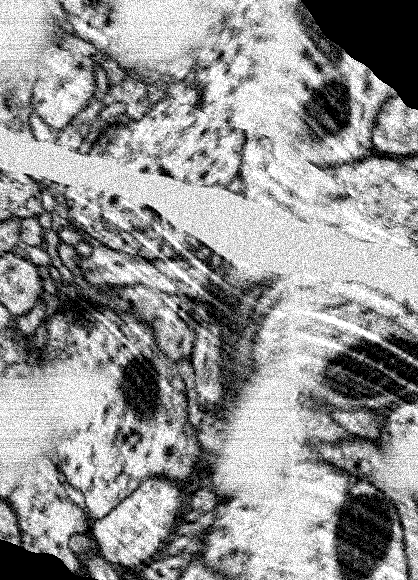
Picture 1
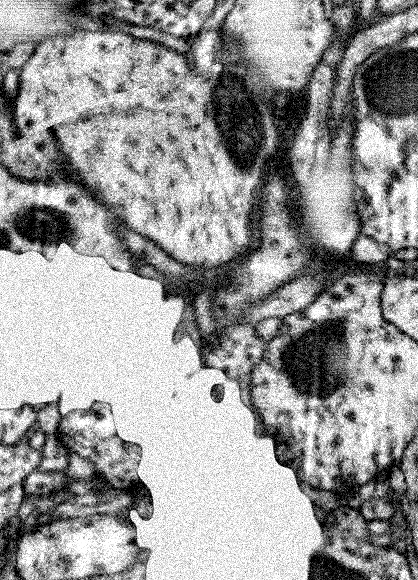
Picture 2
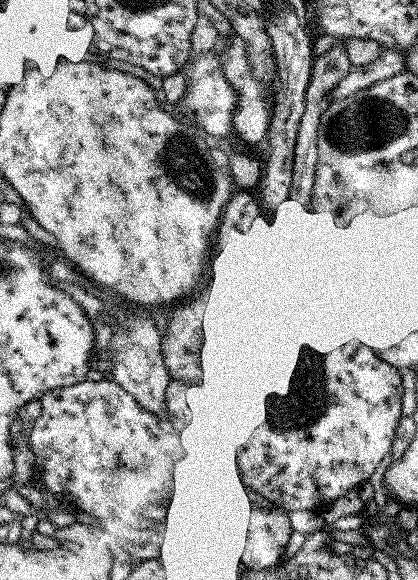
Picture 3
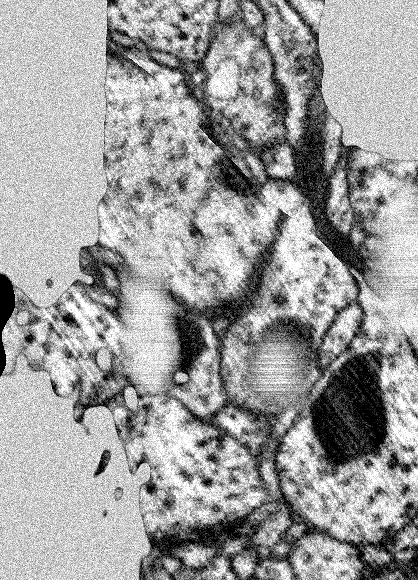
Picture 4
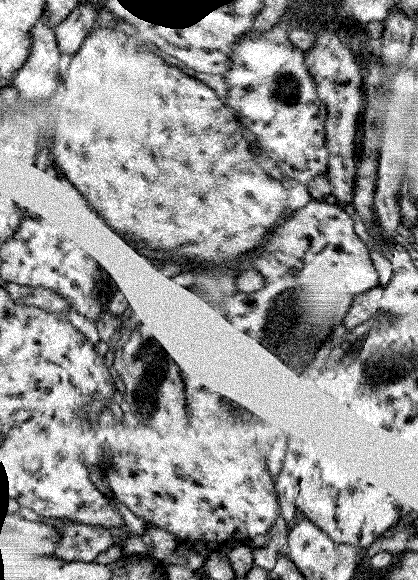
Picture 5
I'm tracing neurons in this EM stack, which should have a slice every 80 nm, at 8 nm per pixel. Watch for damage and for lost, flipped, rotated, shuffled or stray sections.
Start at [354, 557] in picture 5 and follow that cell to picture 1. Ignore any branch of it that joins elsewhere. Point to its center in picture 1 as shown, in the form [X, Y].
[16, 280]

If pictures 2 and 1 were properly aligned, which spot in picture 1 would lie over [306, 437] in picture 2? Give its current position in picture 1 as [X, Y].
[87, 338]

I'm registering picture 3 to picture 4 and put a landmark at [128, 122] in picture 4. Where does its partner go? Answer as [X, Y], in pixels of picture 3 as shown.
[77, 110]

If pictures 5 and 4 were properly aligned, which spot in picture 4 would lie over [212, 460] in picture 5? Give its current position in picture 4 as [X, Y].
[201, 450]

